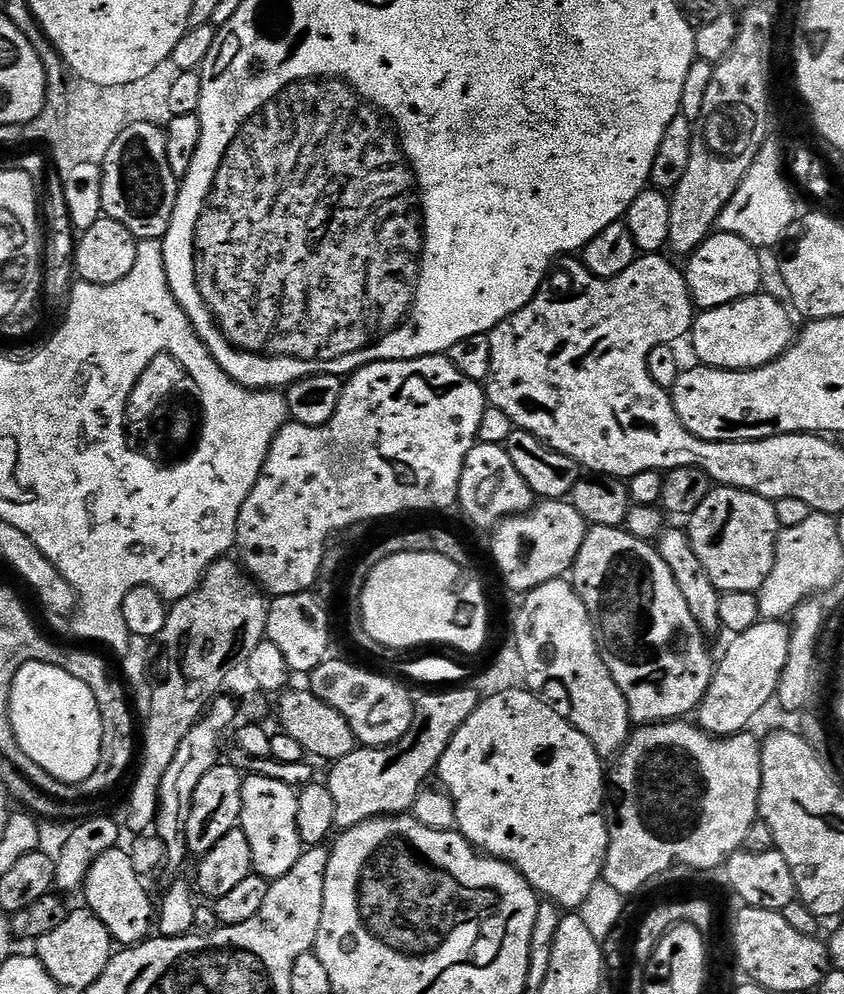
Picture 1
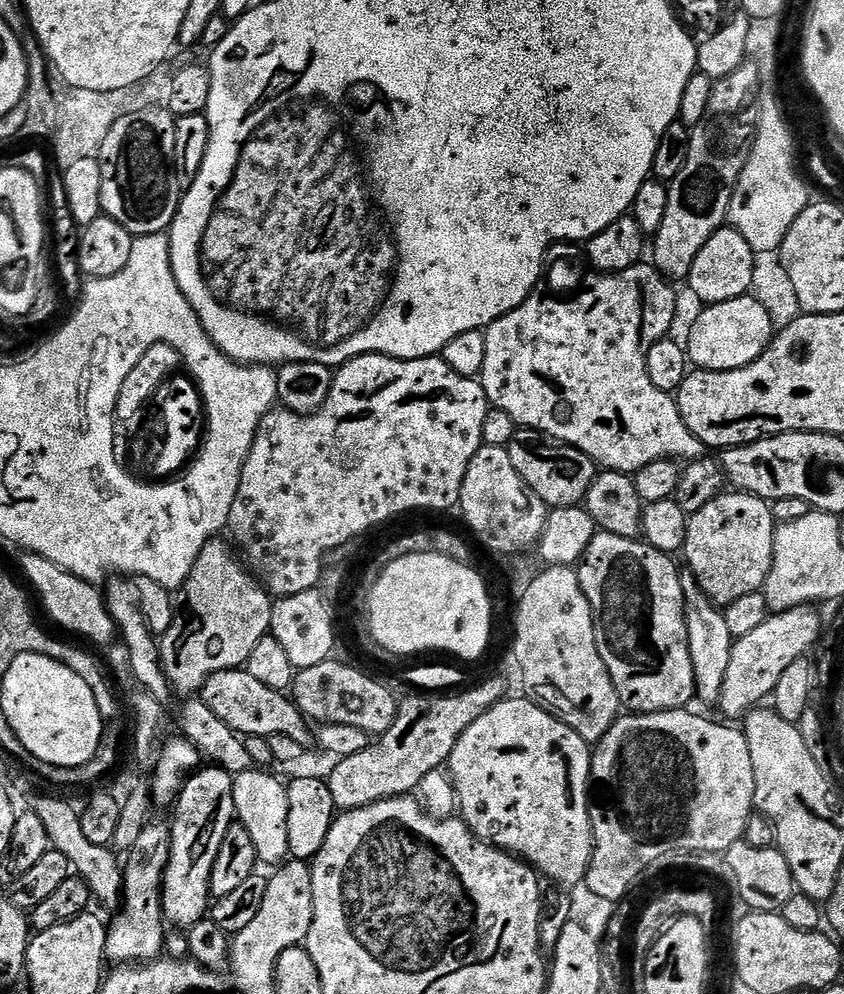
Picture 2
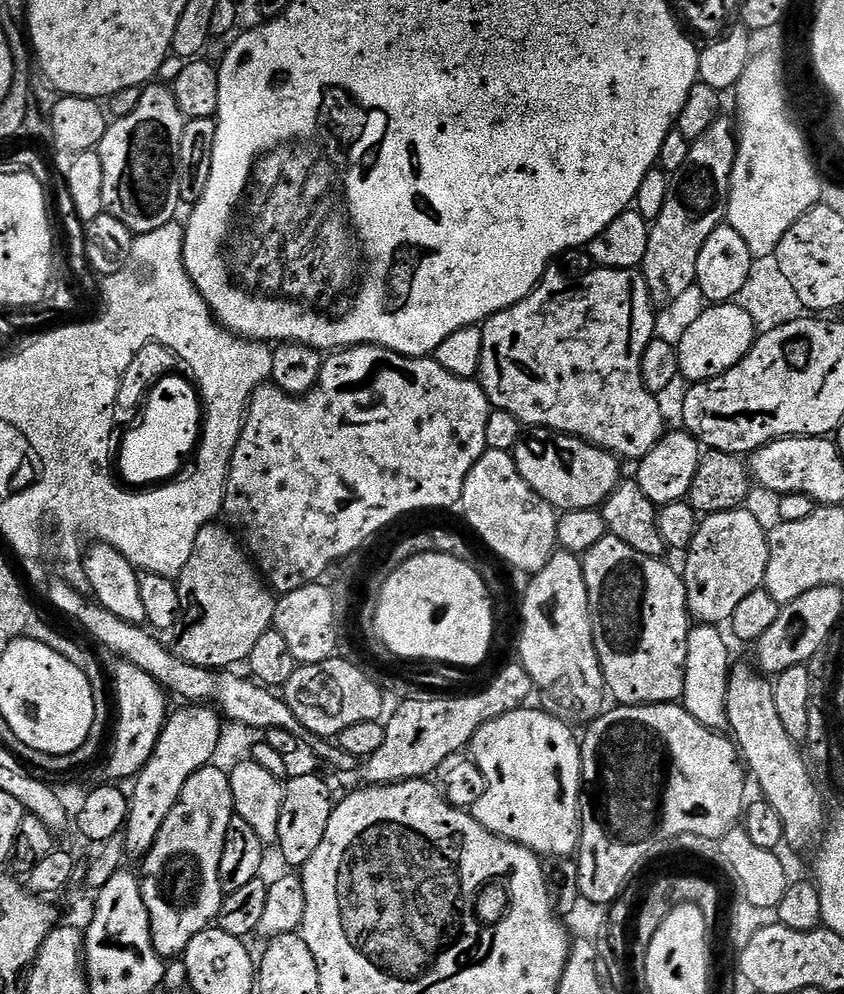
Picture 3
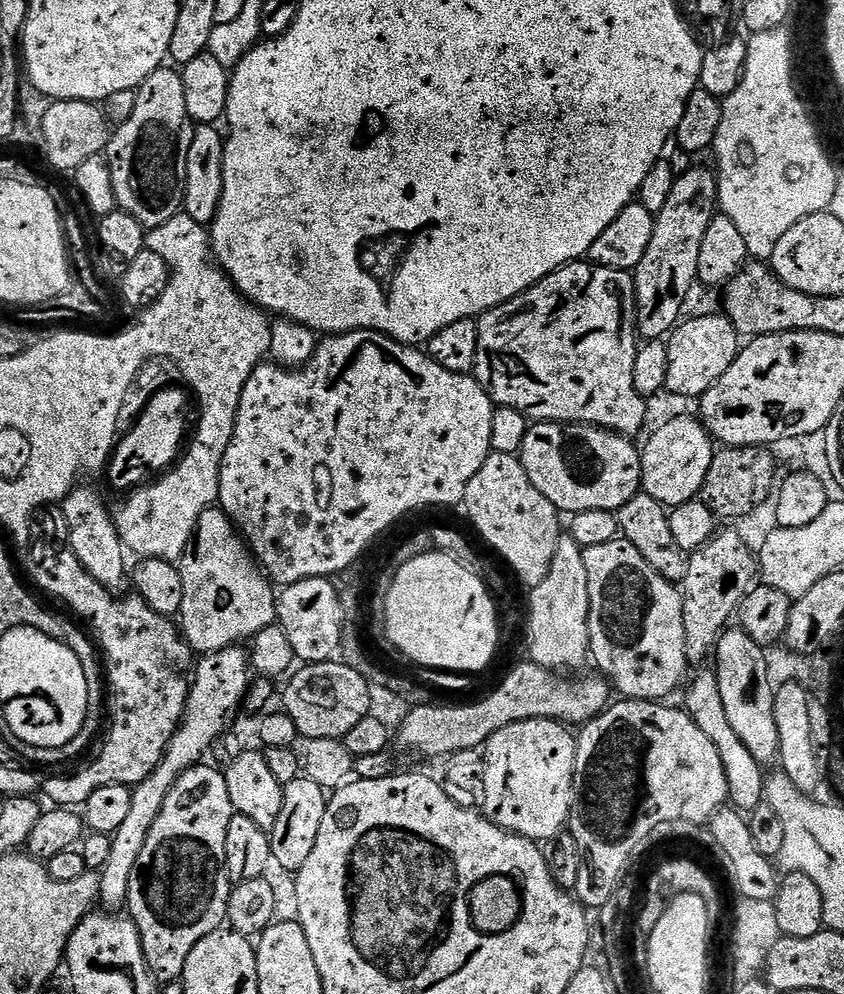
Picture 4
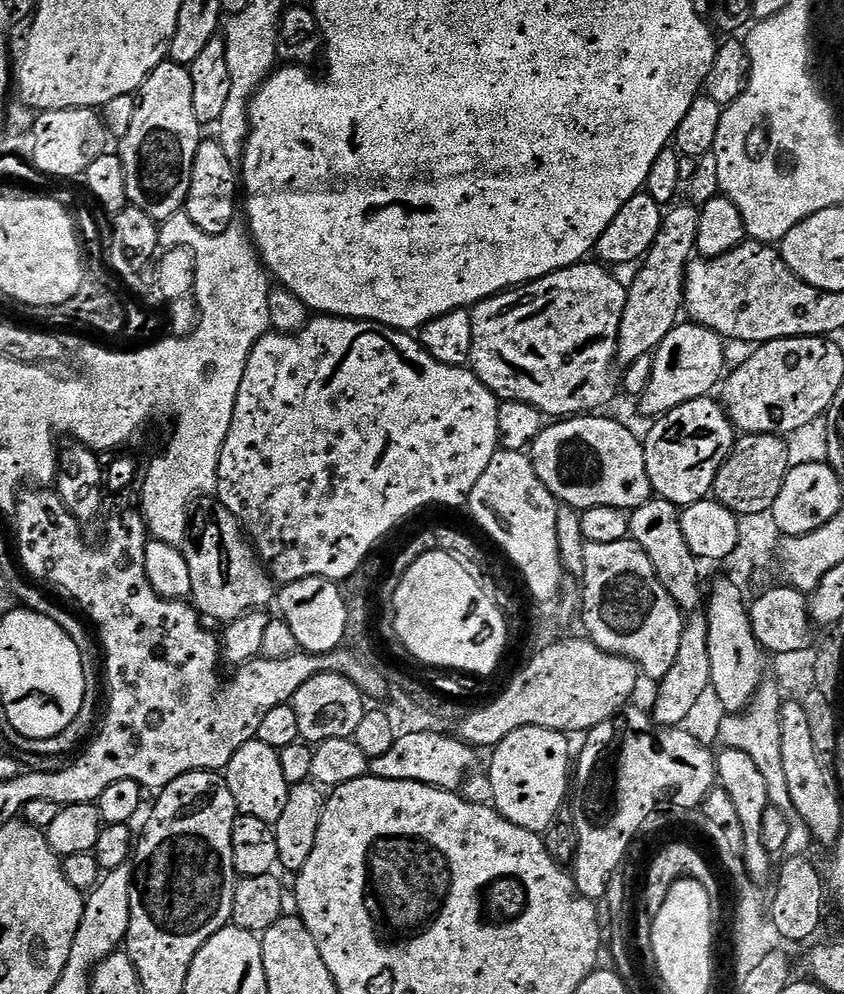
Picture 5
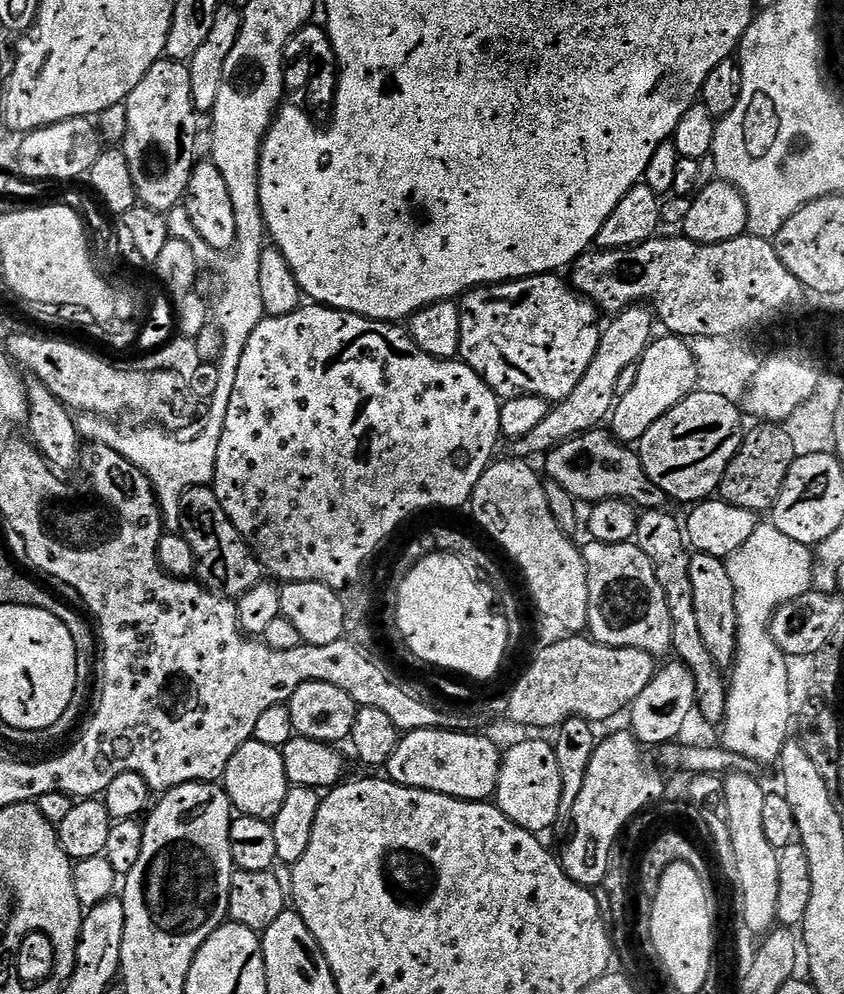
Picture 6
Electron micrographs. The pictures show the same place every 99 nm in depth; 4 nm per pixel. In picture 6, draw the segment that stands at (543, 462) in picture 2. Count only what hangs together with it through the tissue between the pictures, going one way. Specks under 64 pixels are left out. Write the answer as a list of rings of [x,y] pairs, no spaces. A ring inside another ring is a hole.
[[[603,427],[562,442],[547,454],[546,461],[547,479],[558,482],[558,486],[566,489],[578,502],[626,500],[640,510],[664,508],[669,503],[667,494],[650,482],[650,474],[646,474],[642,466],[639,451],[617,440]]]

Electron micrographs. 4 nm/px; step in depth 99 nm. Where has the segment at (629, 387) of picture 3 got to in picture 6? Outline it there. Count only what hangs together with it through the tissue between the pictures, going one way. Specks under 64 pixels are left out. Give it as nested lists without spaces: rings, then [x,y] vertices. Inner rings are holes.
[[[545,274],[489,284],[464,293],[459,301],[462,318],[459,359],[469,364],[504,400],[513,400],[516,396],[542,396],[549,402],[564,400],[573,393],[594,360],[602,331],[601,309],[581,296],[567,279],[560,278]]]

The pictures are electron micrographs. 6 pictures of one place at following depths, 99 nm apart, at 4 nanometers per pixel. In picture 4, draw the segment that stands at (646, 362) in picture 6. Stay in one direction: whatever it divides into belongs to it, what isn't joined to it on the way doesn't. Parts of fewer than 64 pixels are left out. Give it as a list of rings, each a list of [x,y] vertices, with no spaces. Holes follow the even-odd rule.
[[[727,315],[695,316],[685,319],[667,337],[669,350],[669,374],[666,376],[667,391],[676,396],[703,396],[734,362],[742,347],[742,337]]]

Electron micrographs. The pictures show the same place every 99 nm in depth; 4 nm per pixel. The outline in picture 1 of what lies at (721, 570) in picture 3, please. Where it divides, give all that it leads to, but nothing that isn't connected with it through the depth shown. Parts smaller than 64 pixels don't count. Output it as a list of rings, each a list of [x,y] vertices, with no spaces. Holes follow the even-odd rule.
[[[723,486],[713,487],[712,492],[702,498],[702,506],[698,506],[698,510],[694,510],[686,520],[686,531],[694,546],[694,554],[698,554],[702,566],[706,566],[706,574],[710,574],[710,582],[714,582],[721,594],[759,591],[774,566],[776,538],[780,530],[773,501],[762,498],[757,492],[743,492],[740,488]]]

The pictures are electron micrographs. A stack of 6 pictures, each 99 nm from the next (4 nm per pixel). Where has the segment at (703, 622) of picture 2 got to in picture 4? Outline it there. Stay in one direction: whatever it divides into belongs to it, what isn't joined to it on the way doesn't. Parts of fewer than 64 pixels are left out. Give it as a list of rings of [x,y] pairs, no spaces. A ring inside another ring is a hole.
[[[708,670],[708,672],[698,673],[693,678],[692,685],[690,684],[691,680],[687,685],[689,688],[688,693],[684,696],[685,705],[683,704],[683,707],[686,709],[688,717],[700,727],[702,734],[706,734],[706,738],[710,738],[710,742],[714,742],[726,770],[731,803],[740,810],[757,808],[766,800],[765,769],[756,761],[754,754],[750,754],[750,750],[746,750],[746,742],[742,742],[742,738],[738,738],[734,726],[730,726],[730,721],[726,719],[726,706],[722,706],[722,694],[718,694],[718,678],[715,671]]]

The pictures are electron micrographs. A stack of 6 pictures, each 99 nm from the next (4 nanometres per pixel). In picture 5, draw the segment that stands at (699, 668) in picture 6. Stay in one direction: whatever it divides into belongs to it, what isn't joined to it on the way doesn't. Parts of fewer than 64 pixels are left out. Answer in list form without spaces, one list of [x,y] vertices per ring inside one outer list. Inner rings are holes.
[[[653,498],[642,506],[631,509],[628,517],[630,539],[650,558],[662,586],[666,586],[666,594],[680,607],[681,613],[691,614],[701,607],[700,568],[701,561],[686,546],[686,537],[682,534],[680,521],[681,509],[668,500]]]

